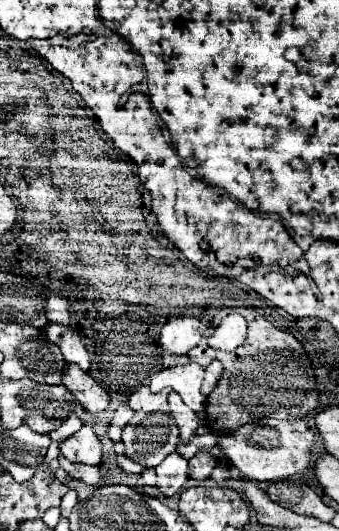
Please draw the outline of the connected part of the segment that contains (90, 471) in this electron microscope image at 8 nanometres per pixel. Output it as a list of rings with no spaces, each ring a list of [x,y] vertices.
[[[59,455],[59,465],[61,469],[65,469],[65,473],[69,475],[69,479],[87,483],[87,485],[97,485],[101,479],[101,467],[89,467],[89,465],[73,465],[67,459],[63,459],[63,455]]]

